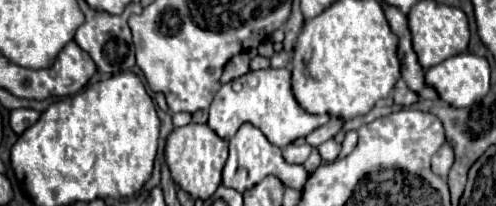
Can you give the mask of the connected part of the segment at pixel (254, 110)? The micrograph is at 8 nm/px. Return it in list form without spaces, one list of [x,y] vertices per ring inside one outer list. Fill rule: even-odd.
[[[267,68],[267,70],[249,71],[247,76],[241,76],[237,80],[241,84],[241,90],[235,92],[231,82],[223,84],[221,90],[215,94],[215,98],[211,102],[211,108],[209,108],[207,124],[223,140],[229,140],[239,130],[241,124],[249,122],[249,124],[257,126],[267,136],[267,140],[271,144],[275,144],[279,148],[285,148],[293,140],[305,138],[315,128],[327,124],[329,118],[331,118],[329,114],[323,114],[323,116],[307,114],[297,104],[293,92],[291,92],[291,72],[287,68],[283,68],[283,70]]]

